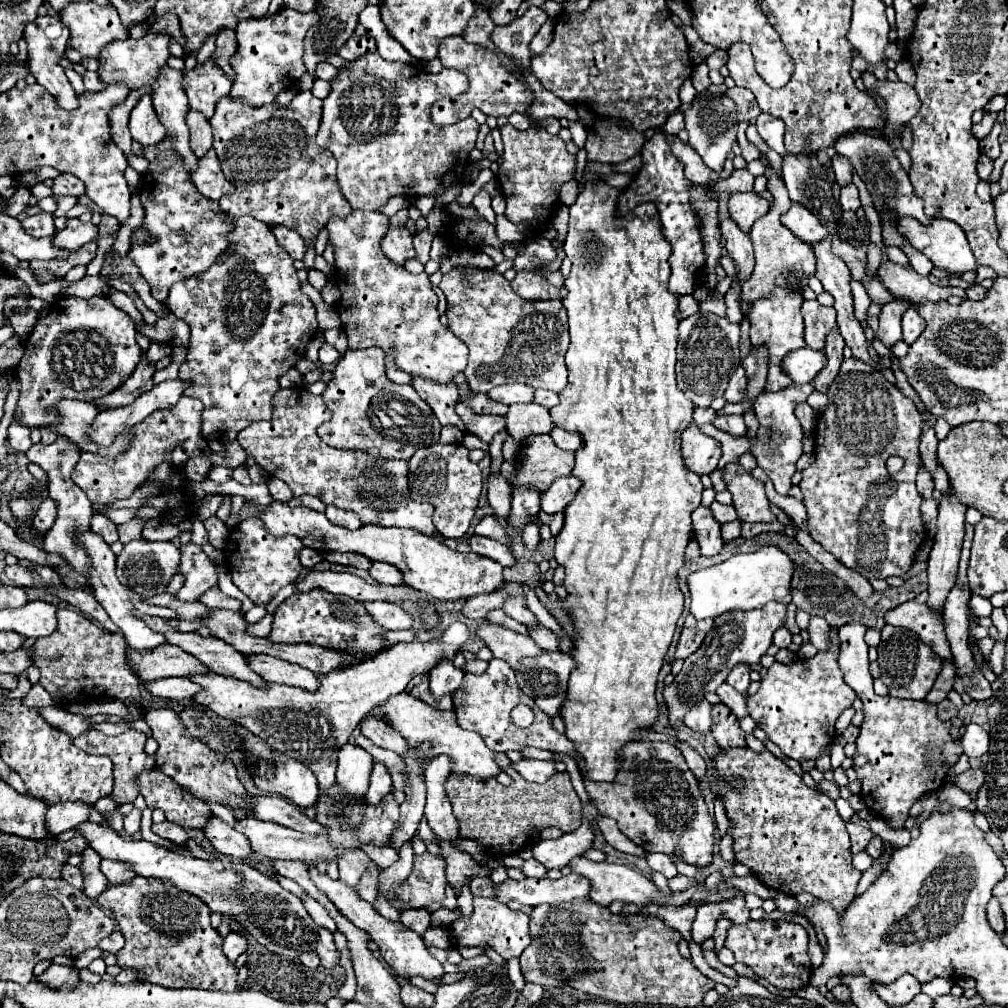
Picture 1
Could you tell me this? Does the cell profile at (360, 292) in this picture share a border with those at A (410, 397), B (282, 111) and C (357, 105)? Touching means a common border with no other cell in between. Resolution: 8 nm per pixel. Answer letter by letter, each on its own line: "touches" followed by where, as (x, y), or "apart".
A: touches (369, 347)
B: touches (337, 216)
C: touches (366, 210)

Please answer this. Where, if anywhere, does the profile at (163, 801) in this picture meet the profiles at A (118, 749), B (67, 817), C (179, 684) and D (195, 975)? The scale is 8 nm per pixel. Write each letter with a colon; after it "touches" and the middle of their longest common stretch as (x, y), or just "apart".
A: touches (138, 778)
B: apart
C: apart
D: apart

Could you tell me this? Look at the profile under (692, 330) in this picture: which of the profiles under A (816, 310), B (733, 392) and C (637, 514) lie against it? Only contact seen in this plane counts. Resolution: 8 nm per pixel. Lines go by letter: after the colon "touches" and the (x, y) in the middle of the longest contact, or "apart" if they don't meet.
A: apart
B: touches (730, 378)
C: touches (675, 367)

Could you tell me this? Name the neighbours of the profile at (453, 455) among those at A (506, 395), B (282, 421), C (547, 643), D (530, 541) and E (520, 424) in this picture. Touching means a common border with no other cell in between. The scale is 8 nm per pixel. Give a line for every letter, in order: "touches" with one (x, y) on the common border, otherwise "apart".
A: apart
B: touches (419, 500)
C: apart
D: apart
E: apart

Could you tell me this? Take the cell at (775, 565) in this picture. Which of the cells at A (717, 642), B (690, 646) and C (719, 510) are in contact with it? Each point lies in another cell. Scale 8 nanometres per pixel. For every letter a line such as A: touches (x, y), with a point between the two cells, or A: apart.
A: touches (752, 609)
B: touches (700, 619)
C: apart

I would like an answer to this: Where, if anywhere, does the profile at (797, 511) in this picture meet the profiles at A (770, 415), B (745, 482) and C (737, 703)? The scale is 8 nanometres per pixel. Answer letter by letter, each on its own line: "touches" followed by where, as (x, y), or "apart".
A: touches (776, 490)
B: touches (766, 493)
C: apart

